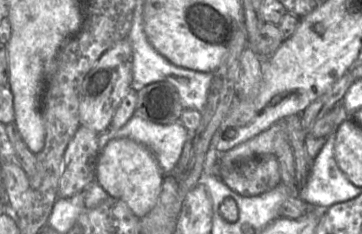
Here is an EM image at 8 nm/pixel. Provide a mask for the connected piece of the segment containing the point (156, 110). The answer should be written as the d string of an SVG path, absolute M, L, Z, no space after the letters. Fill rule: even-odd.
M158 81L144 86L137 92L133 116L167 125L178 122L183 111L177 89L167 81Z

